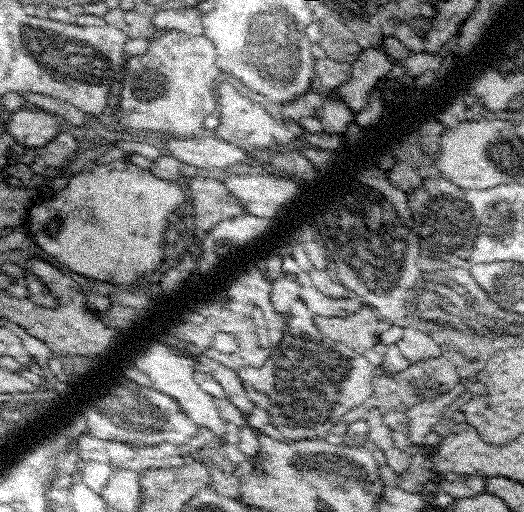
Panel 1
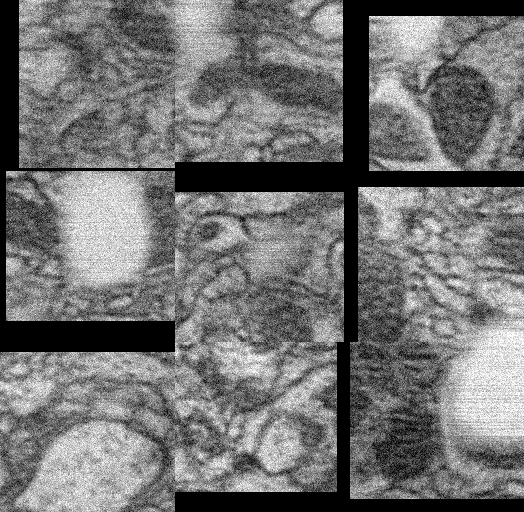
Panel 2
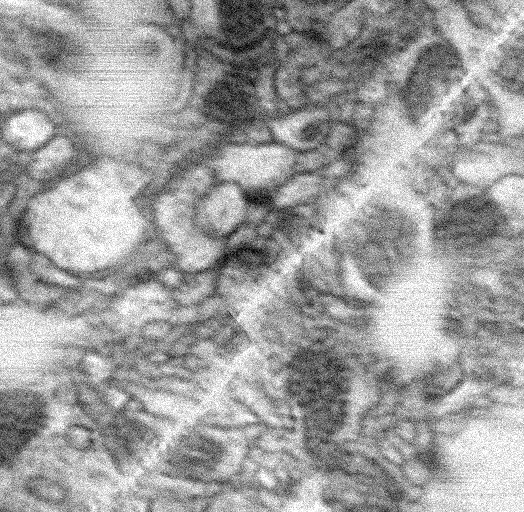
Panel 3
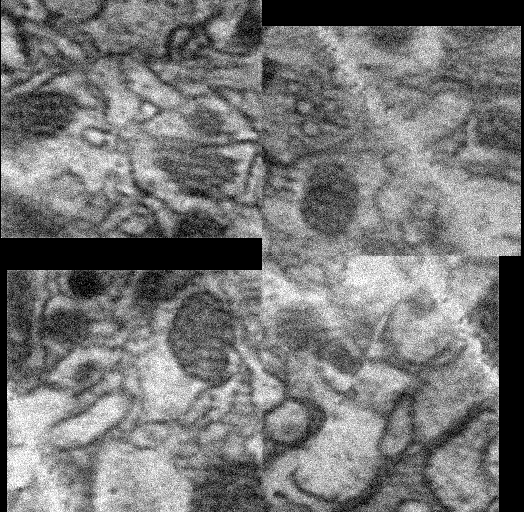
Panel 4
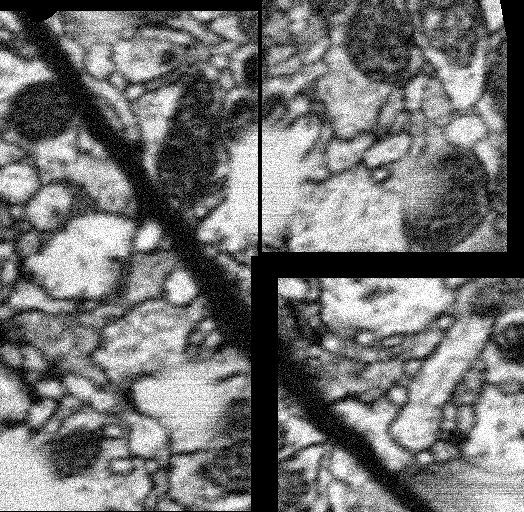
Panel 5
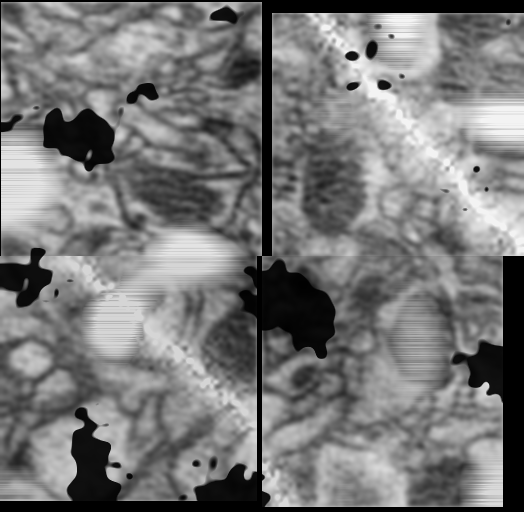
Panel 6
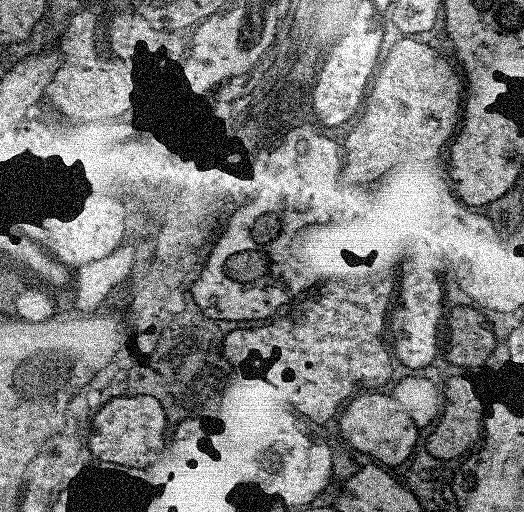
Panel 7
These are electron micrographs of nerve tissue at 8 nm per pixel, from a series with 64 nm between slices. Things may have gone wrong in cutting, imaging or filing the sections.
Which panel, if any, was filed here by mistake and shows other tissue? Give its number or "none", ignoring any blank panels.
7

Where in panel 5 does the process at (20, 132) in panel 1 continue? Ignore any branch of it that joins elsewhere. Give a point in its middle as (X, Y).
(18, 183)

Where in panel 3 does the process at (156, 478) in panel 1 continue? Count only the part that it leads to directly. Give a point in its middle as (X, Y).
(228, 508)

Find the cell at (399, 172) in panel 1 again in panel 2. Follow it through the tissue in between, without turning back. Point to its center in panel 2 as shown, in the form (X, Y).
(441, 480)

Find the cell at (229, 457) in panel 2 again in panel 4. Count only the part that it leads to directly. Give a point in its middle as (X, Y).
(77, 432)

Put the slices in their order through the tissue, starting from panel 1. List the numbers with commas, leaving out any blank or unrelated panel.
1, 2, 3, 6, 4, 5

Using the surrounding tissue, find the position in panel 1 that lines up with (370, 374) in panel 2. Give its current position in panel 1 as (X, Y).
(487, 311)

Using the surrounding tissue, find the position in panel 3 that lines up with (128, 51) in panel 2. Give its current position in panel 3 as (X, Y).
(389, 456)

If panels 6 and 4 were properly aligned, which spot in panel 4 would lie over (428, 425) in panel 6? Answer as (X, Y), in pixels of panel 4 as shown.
(206, 423)

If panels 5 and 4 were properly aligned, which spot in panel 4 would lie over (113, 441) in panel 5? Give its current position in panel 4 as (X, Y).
(90, 111)

